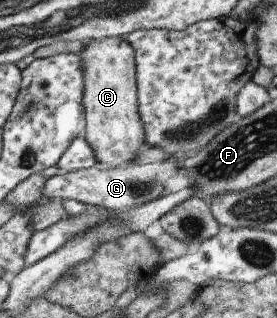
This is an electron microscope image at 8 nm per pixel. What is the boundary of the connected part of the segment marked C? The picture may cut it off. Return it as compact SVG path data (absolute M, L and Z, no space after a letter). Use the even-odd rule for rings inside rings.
M125 36L85 41L83 60L84 138L95 152L98 165L115 168L129 165L145 146L145 130L137 106L136 66L133 46Z

